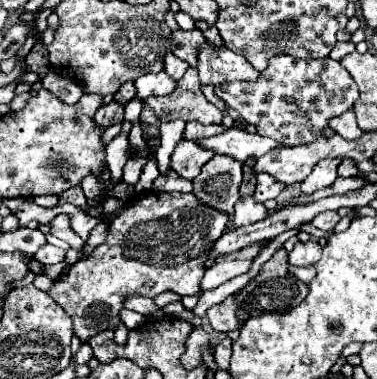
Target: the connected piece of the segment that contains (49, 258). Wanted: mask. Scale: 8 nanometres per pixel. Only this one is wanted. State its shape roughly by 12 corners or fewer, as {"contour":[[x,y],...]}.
{"contour":[[52,245],[36,251],[34,259],[48,265],[64,261],[64,251]]}

